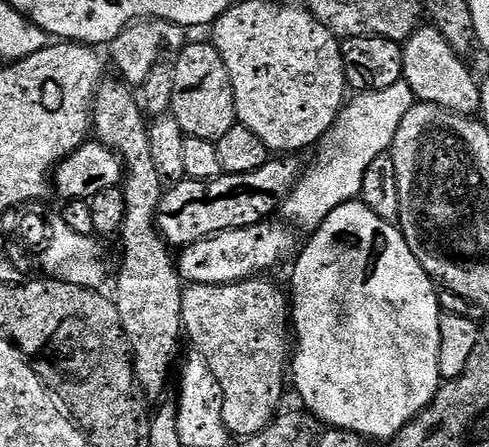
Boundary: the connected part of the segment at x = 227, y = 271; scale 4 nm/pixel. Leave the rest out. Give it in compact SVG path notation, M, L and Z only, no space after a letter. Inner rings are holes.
M269 220L246 228L212 234L179 251L180 277L185 283L194 286L229 286L231 282L255 279L263 275L260 274L263 270L278 265L288 253L293 253L291 232L283 221Z

